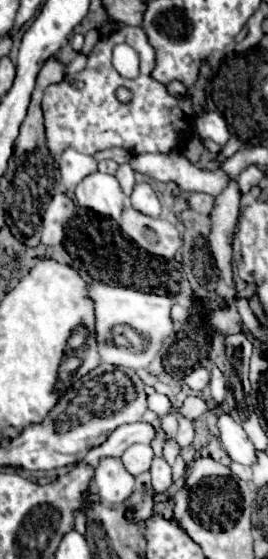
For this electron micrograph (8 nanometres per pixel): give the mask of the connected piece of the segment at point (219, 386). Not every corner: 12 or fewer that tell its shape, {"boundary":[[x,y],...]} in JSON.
{"boundary":[[217,367],[210,374],[210,389],[221,405],[226,394],[225,377]]}

